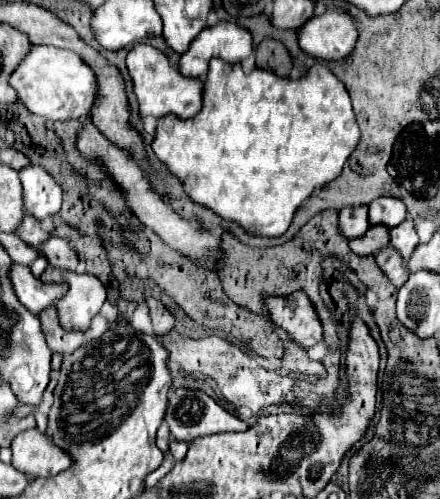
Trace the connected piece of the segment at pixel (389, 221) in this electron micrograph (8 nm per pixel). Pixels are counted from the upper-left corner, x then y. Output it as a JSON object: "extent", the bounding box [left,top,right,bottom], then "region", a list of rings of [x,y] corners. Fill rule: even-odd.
{"extent":[369,197,407,229],"region":[[[379,197],[369,205],[369,225],[385,225],[387,229],[397,227],[405,221],[407,209],[397,197]]]}

